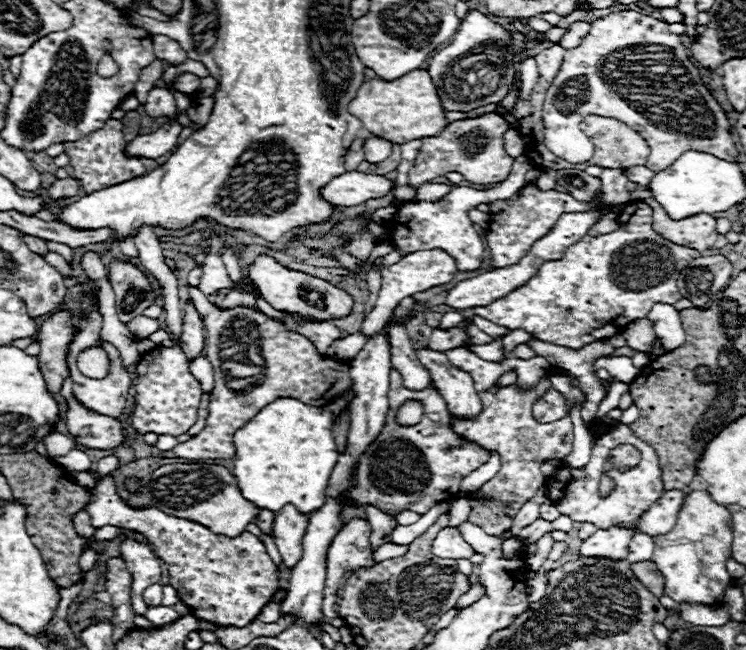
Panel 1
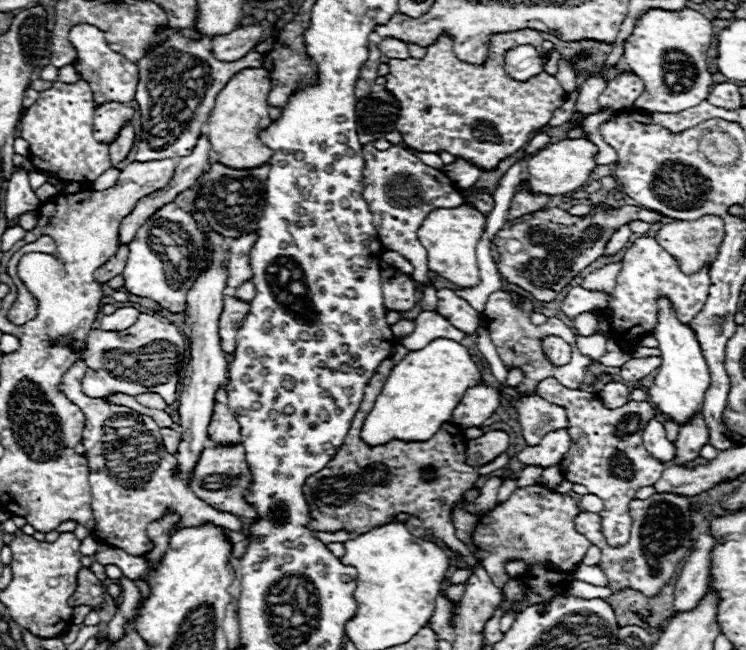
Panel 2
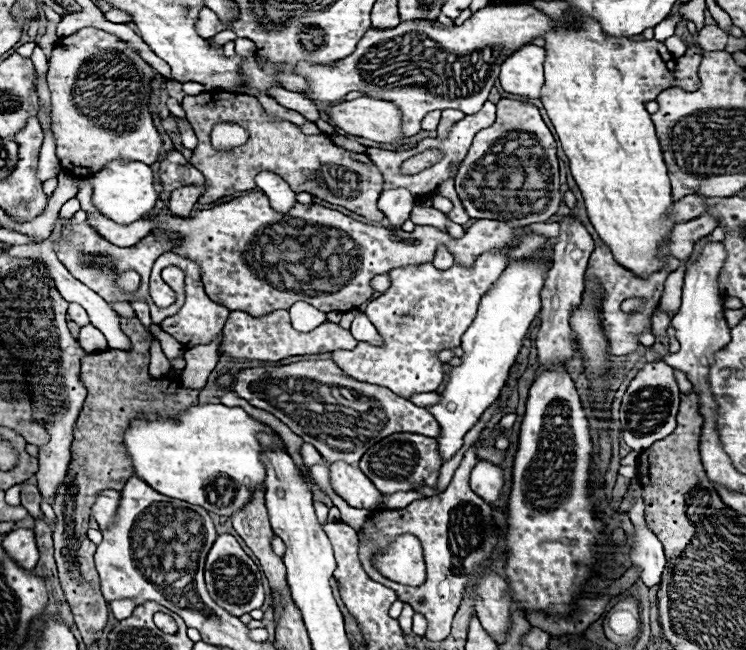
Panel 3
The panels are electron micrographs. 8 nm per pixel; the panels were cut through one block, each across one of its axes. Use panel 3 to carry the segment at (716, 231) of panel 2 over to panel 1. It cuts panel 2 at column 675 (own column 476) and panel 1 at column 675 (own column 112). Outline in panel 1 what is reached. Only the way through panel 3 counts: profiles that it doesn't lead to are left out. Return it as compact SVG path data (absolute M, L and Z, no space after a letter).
M653 198L643 200L652 207L653 210L653 229L668 238L670 242L676 242L680 246L694 248L698 252L710 250L718 238L716 232L716 218L710 214L696 214L684 220L672 220L668 214L664 214L664 208Z

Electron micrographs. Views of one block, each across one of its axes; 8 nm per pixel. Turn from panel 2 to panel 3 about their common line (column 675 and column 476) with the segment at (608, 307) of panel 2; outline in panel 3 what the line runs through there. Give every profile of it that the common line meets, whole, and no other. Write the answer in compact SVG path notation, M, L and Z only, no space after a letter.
M508 246L508 254L482 254L470 268L454 264L448 270L438 270L426 262L390 270L390 288L364 310L384 344L372 346L368 342L358 342L352 351L333 351L332 361L354 380L384 386L406 400L414 394L438 390L446 376L444 362L438 360L438 352L460 346L460 338L474 320L482 294L486 294L486 288L490 288L506 268L510 250L514 250L514 246Z

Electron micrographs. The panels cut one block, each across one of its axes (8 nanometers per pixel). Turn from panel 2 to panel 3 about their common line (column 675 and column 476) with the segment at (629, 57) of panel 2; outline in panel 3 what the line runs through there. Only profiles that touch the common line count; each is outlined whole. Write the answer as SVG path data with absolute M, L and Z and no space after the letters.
M532 4L486 6L480 8L476 14L472 14L460 26L444 26L438 20L406 20L400 22L396 28L388 28L388 30L368 28L350 56L330 64L298 62L294 66L294 74L302 76L308 82L308 90L302 94L314 102L334 104L340 102L348 92L362 92L372 98L386 98L394 102L402 110L404 136L414 136L420 130L422 118L432 110L456 108L462 110L464 114L476 114L482 108L482 104L488 100L488 92L500 74L500 64L522 46L532 44L534 38L542 38L546 32L556 30L558 26L560 26L558 20L548 18Z

